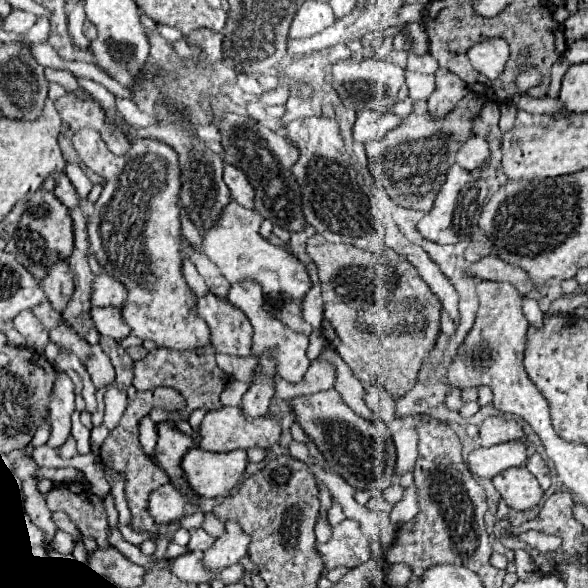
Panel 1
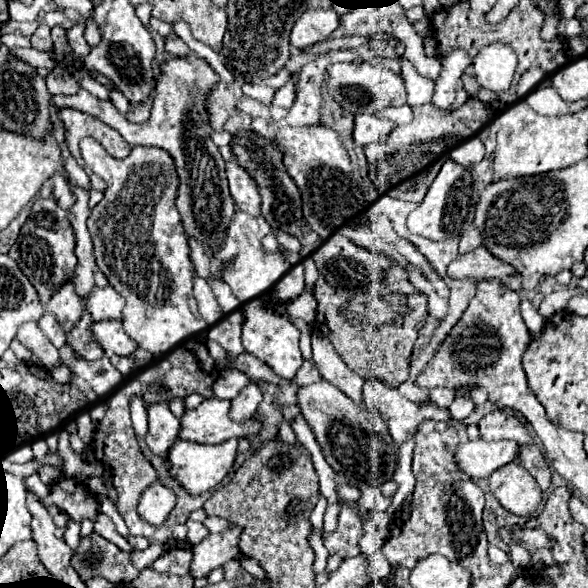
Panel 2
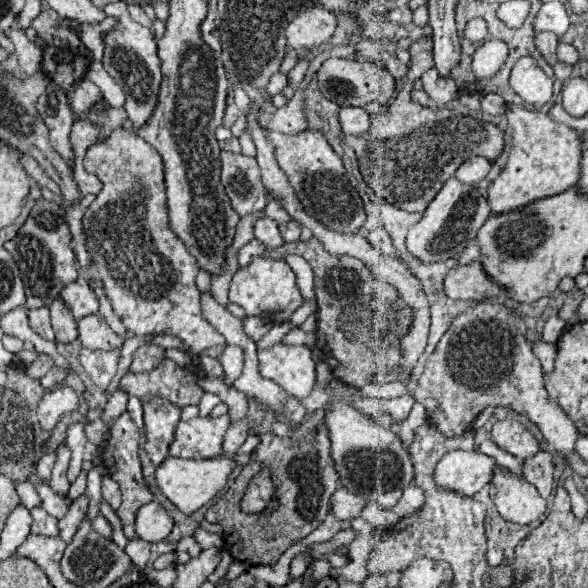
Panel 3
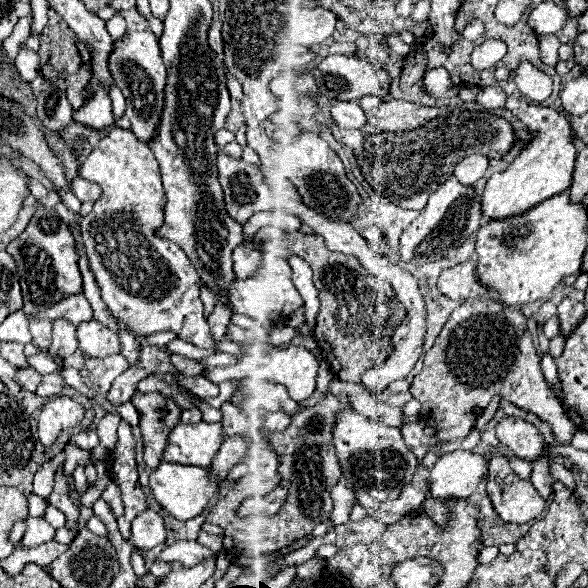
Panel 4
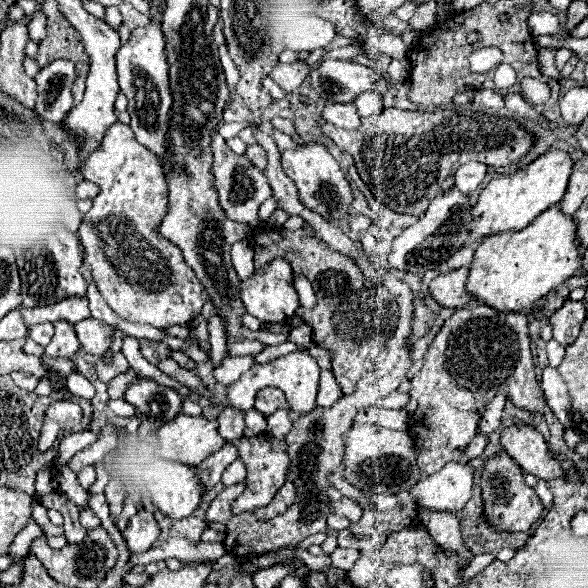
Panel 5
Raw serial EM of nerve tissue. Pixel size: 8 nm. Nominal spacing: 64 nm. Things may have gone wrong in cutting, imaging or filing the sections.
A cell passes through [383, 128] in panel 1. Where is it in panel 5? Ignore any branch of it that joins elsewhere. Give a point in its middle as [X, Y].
[344, 116]

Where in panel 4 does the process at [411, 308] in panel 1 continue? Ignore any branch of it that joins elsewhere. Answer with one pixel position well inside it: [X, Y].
[357, 315]

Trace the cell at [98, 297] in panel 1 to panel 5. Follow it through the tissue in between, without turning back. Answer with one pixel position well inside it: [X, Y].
[75, 309]

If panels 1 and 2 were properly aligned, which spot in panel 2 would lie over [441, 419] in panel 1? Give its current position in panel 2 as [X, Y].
[437, 412]

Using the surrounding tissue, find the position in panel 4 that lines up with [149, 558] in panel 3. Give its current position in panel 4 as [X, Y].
[149, 562]

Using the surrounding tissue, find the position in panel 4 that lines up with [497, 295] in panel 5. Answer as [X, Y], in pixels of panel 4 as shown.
[497, 291]

